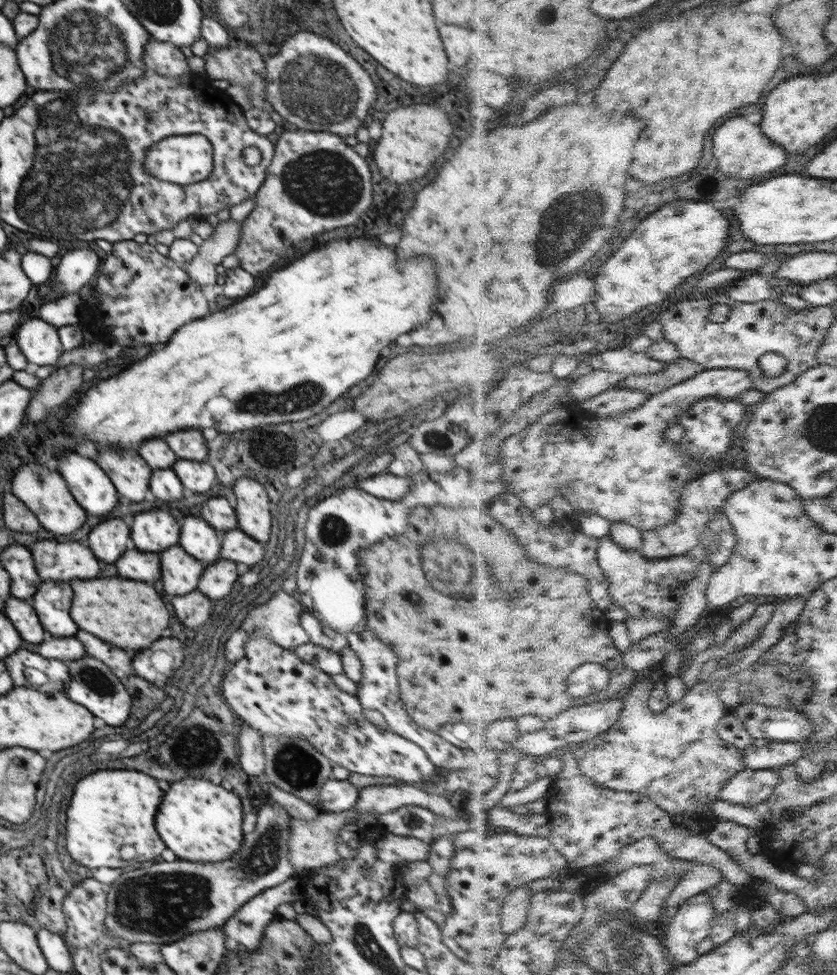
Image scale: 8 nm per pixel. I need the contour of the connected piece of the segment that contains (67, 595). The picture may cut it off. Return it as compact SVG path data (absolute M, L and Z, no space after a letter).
M41 581L37 593L30 599L31 605L40 616L42 626L54 637L74 636L78 626L70 618L72 588L68 582Z

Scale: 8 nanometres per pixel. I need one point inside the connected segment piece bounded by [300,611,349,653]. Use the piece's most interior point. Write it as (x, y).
(320, 635)

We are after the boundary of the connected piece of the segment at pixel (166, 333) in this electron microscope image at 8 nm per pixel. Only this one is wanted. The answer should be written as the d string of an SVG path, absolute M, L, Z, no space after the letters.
M134 239L115 242L113 249L107 253L106 259L101 261L99 273L89 292L96 292L94 305L85 305L81 310L80 326L84 332L96 325L101 328L98 338L103 336L109 342L120 346L132 348L132 346L156 346L165 344L170 337L184 324L192 320L198 320L202 316L210 314L210 306L202 293L200 286L196 285L181 264L164 256L149 243L140 244Z

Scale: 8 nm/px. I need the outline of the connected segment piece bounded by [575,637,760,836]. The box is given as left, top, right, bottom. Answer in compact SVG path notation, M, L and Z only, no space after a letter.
M760 637L755 642L748 644L744 648L739 648L739 650L733 654L729 654L726 658L720 660L718 670L714 672L715 674L712 678L706 680L704 683L697 683L694 685L688 691L688 696L684 696L683 699L674 703L673 706L670 706L670 708L664 712L658 713L655 710L652 710L652 708L648 706L648 702L650 702L650 692L644 692L644 694L642 694L642 682L635 684L632 694L626 698L626 706L623 708L622 716L619 718L619 721L612 726L610 730L598 735L595 740L587 740L583 744L579 745L579 747L575 748L576 757L578 757L578 761L580 762L584 773L602 786L607 786L608 788L613 788L618 791L641 793L653 802L658 803L662 808L665 808L672 815L672 818L674 818L676 824L686 826L692 835L701 834L709 836L709 833L715 827L715 823L719 820L714 808L717 801L721 798L721 792L730 784L730 781L732 781L736 775L742 773L744 770L747 770L746 767L748 767L746 760L744 760L745 754L742 752L742 749L738 748L738 746L734 744L730 744L720 733L721 720L730 712L730 710L726 707L726 703L722 701L720 688L722 688L722 684L724 684L726 679L731 675L732 671L730 671L730 666L736 662L736 658L740 656L740 652L748 650L748 648L750 648L750 646L754 646L758 640L760 640Z

